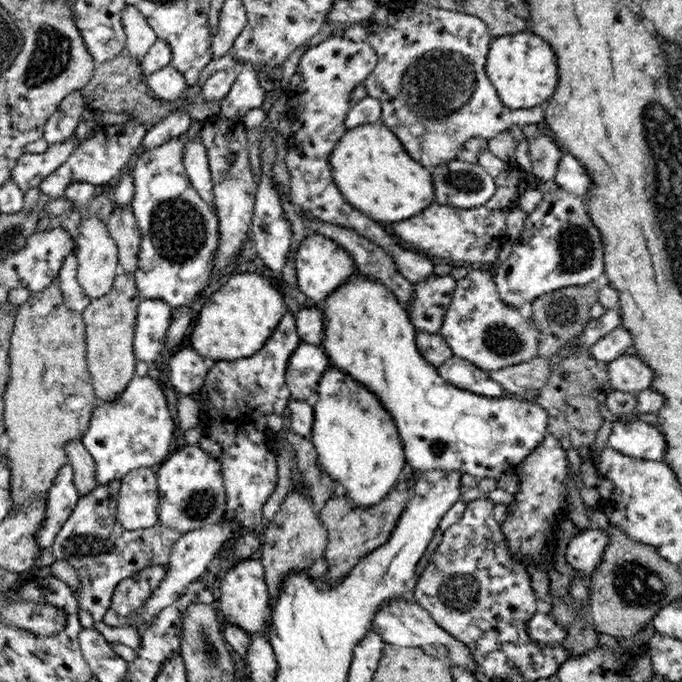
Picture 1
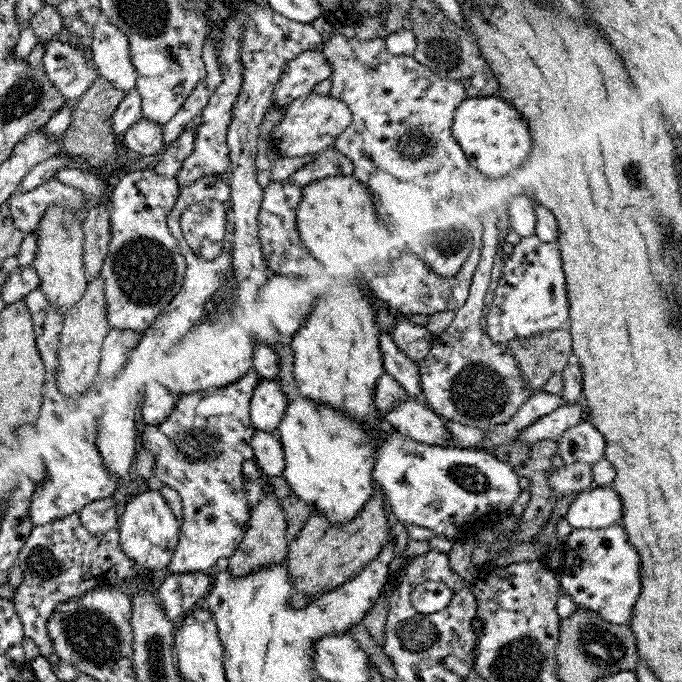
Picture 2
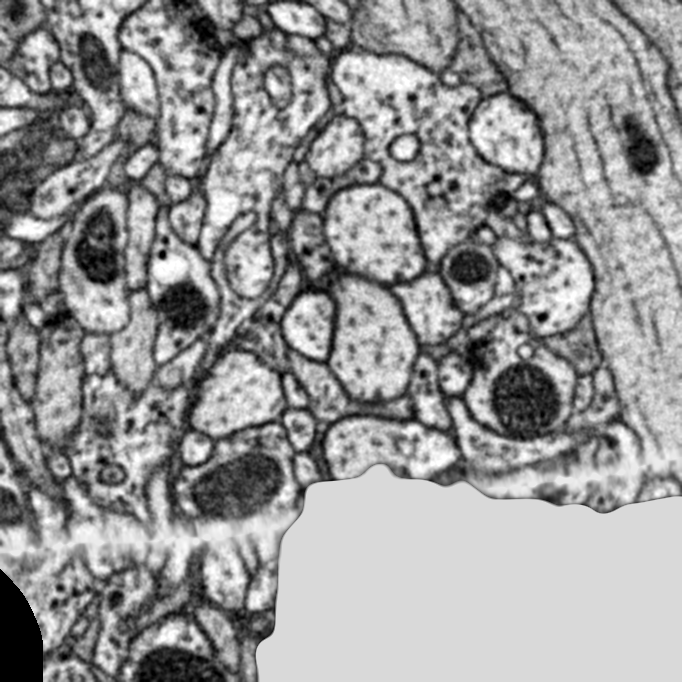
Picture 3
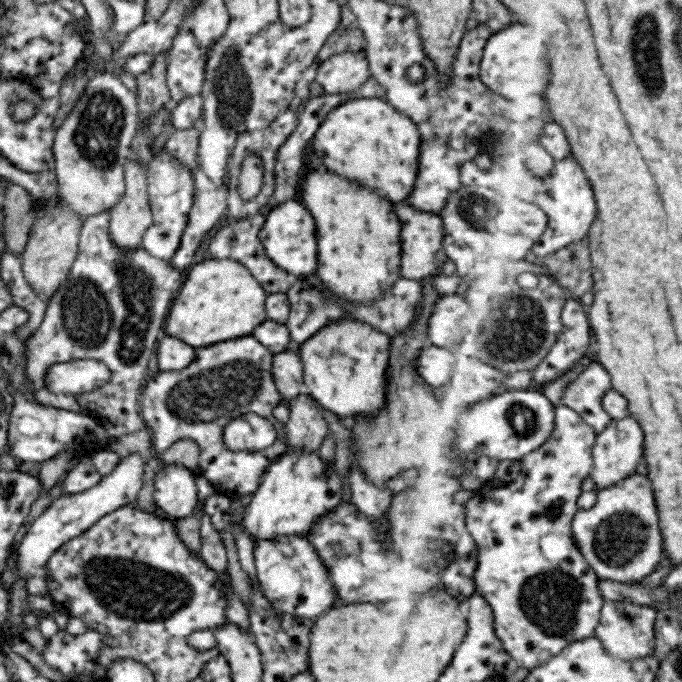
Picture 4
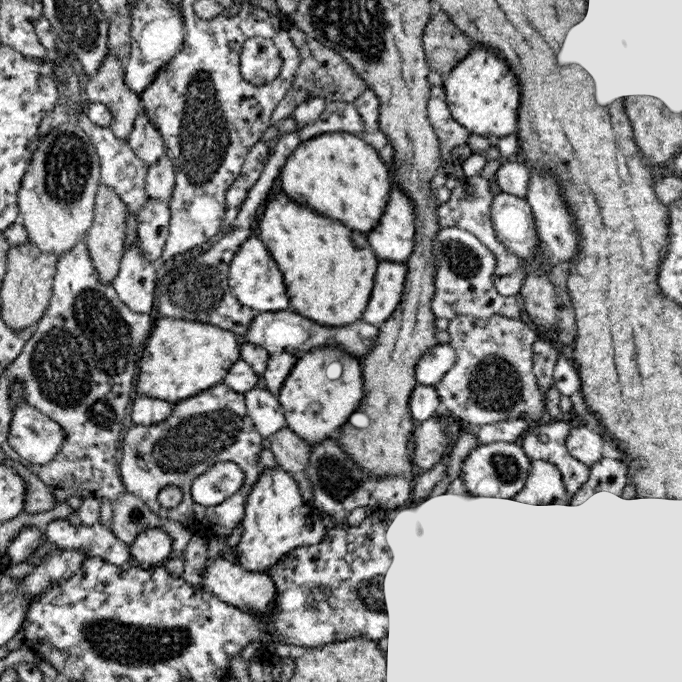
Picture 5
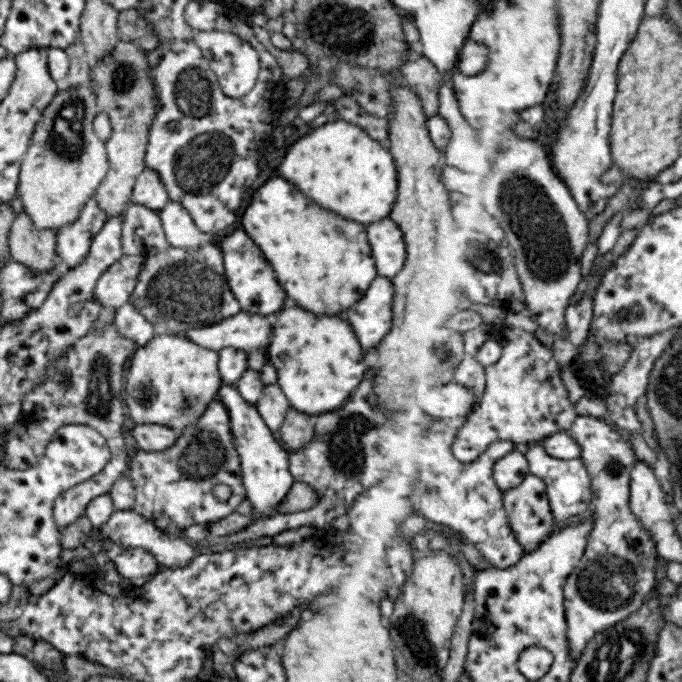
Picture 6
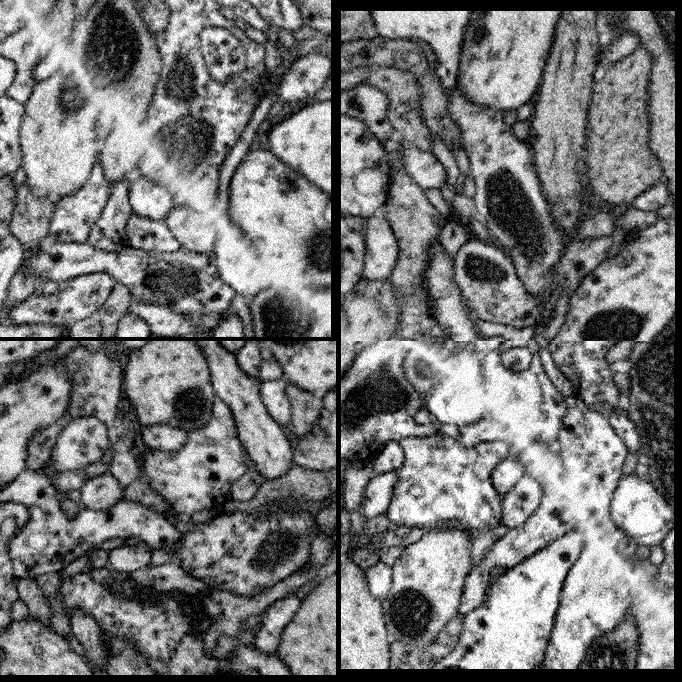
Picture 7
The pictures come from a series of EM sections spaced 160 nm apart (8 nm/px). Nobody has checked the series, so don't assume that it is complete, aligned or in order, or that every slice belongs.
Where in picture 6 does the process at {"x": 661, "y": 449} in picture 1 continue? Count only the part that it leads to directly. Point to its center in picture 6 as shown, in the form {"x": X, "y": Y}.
{"x": 523, "y": 607}

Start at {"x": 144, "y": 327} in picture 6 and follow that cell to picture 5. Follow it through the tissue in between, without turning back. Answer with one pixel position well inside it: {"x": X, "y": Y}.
{"x": 135, "y": 284}

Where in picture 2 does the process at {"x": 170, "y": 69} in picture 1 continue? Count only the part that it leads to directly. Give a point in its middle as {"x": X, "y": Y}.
{"x": 144, "y": 138}

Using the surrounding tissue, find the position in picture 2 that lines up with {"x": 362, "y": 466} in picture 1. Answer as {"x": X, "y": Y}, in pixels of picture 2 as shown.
{"x": 324, "y": 511}

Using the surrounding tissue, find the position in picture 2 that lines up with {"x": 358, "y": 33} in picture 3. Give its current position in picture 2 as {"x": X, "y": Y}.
{"x": 346, "y": 18}

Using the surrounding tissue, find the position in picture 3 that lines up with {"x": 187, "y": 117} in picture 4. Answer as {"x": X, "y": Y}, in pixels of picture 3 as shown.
{"x": 186, "y": 214}

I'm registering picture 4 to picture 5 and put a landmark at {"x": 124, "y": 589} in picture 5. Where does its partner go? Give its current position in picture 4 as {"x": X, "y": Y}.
{"x": 141, "y": 537}

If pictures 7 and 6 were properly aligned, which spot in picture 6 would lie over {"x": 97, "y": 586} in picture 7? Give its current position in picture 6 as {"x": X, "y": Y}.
{"x": 97, "y": 596}

